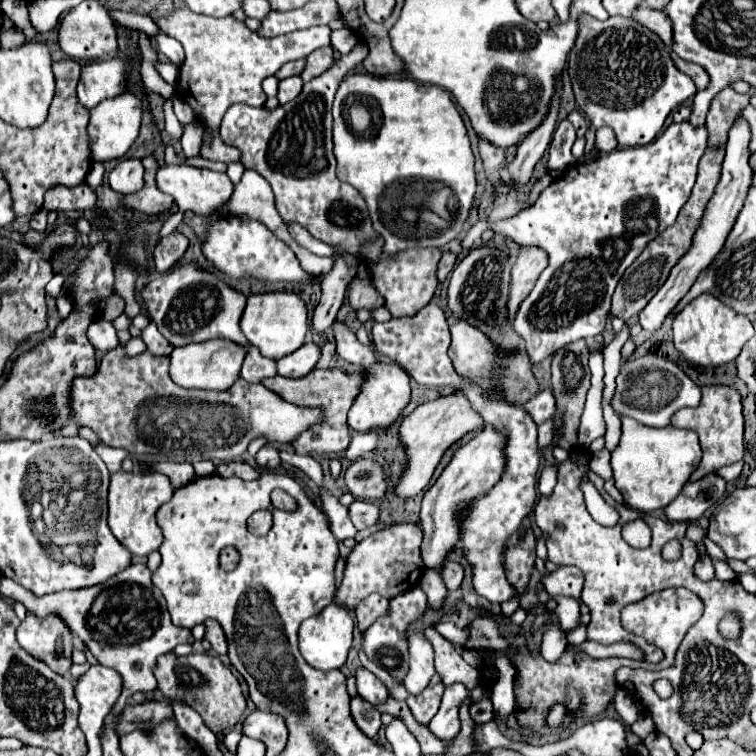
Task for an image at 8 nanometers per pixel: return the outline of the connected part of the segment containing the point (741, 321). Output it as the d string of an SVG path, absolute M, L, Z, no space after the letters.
M712 294L698 296L674 318L674 346L676 350L696 366L722 366L738 358L748 338L754 336L752 322L722 304Z

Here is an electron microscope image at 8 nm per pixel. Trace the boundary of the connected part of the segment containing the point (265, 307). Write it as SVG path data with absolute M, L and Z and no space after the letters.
M264 292L264 294L250 294L248 304L244 308L240 328L248 342L256 346L262 356L280 360L304 344L308 332L308 312L306 304L298 294L292 292Z

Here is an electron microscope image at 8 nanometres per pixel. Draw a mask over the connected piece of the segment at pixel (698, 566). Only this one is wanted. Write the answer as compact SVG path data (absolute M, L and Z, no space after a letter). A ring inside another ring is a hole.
M708 555L700 557L694 566L694 572L702 580L714 578L714 567Z

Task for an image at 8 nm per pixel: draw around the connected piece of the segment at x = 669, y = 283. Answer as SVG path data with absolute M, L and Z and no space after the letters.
M736 118L734 126L730 128L728 132L728 144L726 144L726 156L724 156L724 164L722 164L722 178L704 210L704 216L694 232L694 238L692 238L692 246L688 248L688 252L672 266L670 270L670 276L668 280L662 284L662 288L656 292L656 296L648 302L648 306L644 308L644 312L640 312L640 324L644 330L650 330L650 332L656 332L664 318L670 314L670 310L678 304L678 300L690 290L690 286L694 284L694 280L698 278L698 274L702 270L706 270L714 256L722 250L732 226L734 226L734 220L748 196L748 188L752 184L752 170L748 166L748 124L744 124L744 120Z

